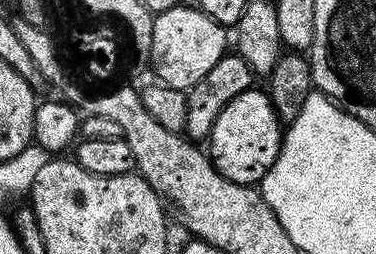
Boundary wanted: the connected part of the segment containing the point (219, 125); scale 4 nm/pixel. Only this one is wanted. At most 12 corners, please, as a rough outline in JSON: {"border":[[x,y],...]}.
{"border":[[269,92],[238,93],[212,126],[210,158],[259,184],[282,150]]}

